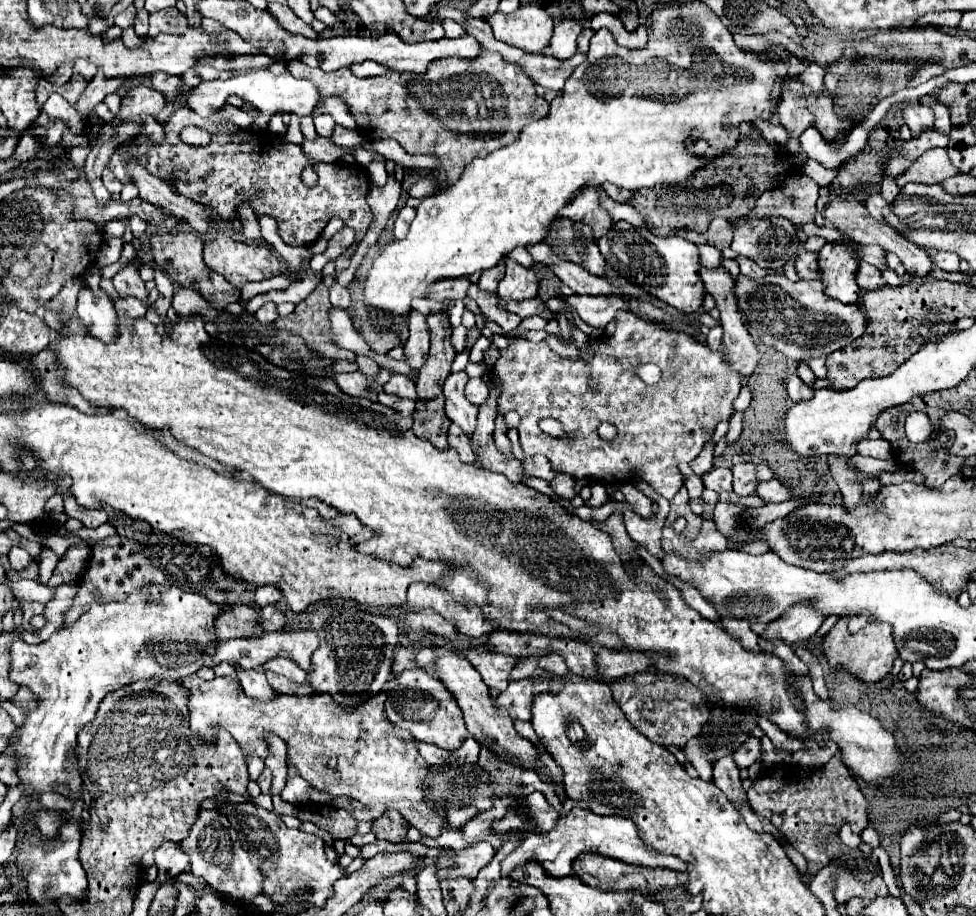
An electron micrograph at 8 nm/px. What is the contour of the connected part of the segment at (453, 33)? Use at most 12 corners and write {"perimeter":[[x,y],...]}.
{"perimeter":[[453,19],[441,21],[445,37],[461,37],[465,29]]}

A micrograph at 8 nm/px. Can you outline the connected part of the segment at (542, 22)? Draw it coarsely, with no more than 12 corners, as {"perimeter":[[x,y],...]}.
{"perimeter":[[537,5],[485,19],[499,41],[539,55],[553,19]]}

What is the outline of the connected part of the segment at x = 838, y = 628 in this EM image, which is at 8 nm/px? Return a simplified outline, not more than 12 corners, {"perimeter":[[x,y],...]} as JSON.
{"perimeter":[[839,619],[821,655],[871,685],[897,659],[891,627],[875,621],[851,635]]}

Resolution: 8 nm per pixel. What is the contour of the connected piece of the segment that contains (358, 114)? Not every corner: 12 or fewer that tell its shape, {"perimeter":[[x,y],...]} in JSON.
{"perimeter":[[435,61],[359,79],[293,63],[367,139],[437,167],[411,197],[549,113],[519,65]]}

